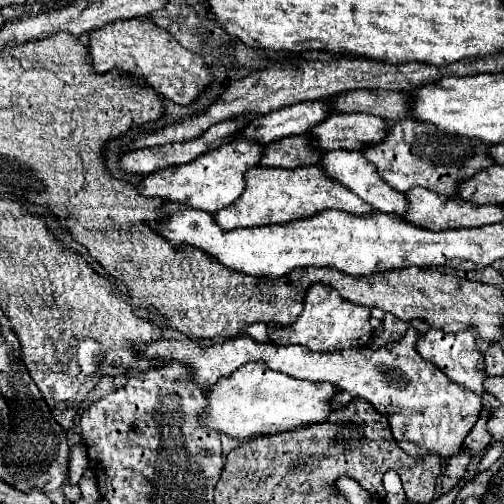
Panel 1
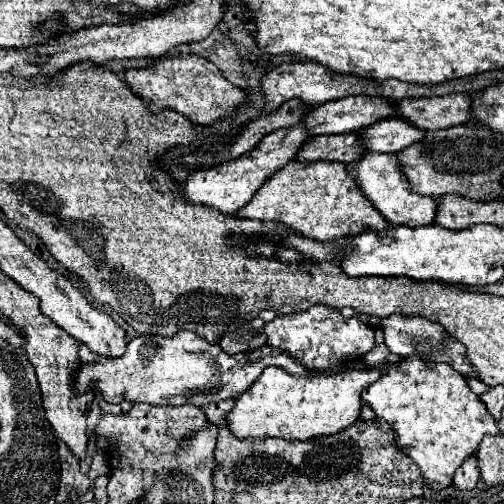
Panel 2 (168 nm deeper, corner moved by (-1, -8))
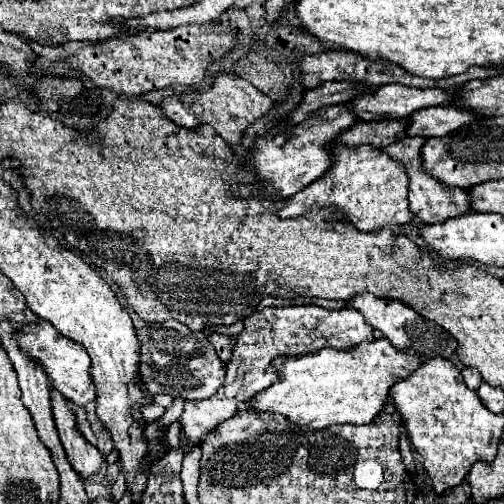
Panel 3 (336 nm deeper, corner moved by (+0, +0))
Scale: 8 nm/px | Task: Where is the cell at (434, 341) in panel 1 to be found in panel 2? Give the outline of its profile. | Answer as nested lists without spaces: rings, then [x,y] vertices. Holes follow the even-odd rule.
[[[392,314],[392,316],[386,316],[382,318],[380,322],[380,328],[384,330],[384,344],[388,346],[388,350],[392,354],[398,354],[402,358],[420,358],[424,362],[448,362],[452,364],[454,370],[458,370],[462,376],[468,376],[472,366],[468,362],[462,362],[462,364],[456,364],[456,362],[450,362],[446,350],[448,350],[448,336],[442,334],[440,330],[440,324],[438,322],[430,322],[426,318],[420,318],[420,316],[400,316],[400,314]]]

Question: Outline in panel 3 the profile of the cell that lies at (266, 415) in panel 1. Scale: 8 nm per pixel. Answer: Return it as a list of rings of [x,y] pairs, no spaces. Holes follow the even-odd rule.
[[[381,338],[375,342],[361,342],[351,350],[323,348],[315,354],[305,354],[297,358],[281,356],[273,360],[273,366],[277,368],[277,374],[281,376],[281,380],[271,384],[263,392],[259,392],[259,396],[255,396],[253,400],[243,402],[243,406],[255,412],[281,414],[295,426],[309,426],[309,428],[321,430],[335,424],[369,424],[383,410],[391,384],[395,380],[401,380],[413,374],[419,368],[419,356],[415,352],[401,352],[395,346],[391,346],[389,340]]]

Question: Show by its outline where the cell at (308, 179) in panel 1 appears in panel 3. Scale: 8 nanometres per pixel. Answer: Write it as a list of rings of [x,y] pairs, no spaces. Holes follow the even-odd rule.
[[[337,144],[329,148],[329,154],[331,168],[313,184],[287,198],[285,206],[279,210],[281,218],[297,218],[311,210],[331,208],[335,210],[337,218],[343,218],[357,230],[365,232],[413,222],[413,214],[409,212],[407,204],[407,174],[401,164],[395,164],[389,156],[373,146],[347,148]]]

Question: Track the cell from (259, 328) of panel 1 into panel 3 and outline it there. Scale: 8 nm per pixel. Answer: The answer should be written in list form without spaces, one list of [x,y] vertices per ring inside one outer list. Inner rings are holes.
[[[211,332],[209,334],[209,342],[215,346],[217,356],[227,362],[229,356],[233,354],[233,338],[235,336],[227,336],[227,334],[219,334],[219,332]]]

